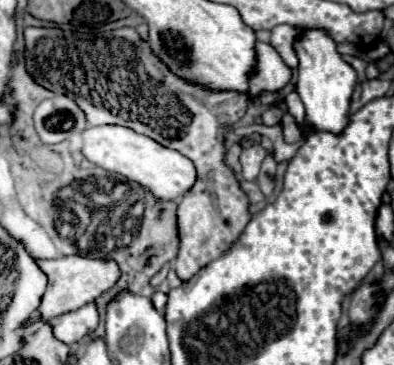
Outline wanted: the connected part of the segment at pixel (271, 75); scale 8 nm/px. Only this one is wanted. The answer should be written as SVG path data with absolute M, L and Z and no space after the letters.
M25 27L25 69L41 87L71 97L87 115L89 125L123 125L141 135L151 137L163 147L175 149L187 159L193 161L197 169L197 179L189 191L183 193L177 207L177 235L179 235L179 253L175 259L175 271L181 281L189 281L203 267L223 257L241 237L243 229L251 221L251 201L241 189L235 173L225 163L225 141L223 133L229 125L237 123L255 97L267 91L277 91L285 87L291 79L291 69L281 63L277 51L271 45L257 41L255 43L255 67L249 73L249 89L245 93L237 91L215 91L207 85L191 83L177 77L169 67L151 51L149 43L139 37L133 27L121 27L115 31L99 33L95 39L81 39L75 31L63 27Z

